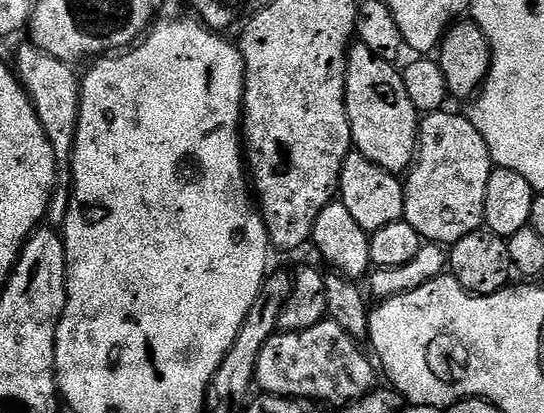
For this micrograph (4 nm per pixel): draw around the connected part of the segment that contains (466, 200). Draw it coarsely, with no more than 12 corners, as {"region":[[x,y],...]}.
{"region":[[464,113],[420,119],[404,221],[433,244],[482,229],[487,140]]}

